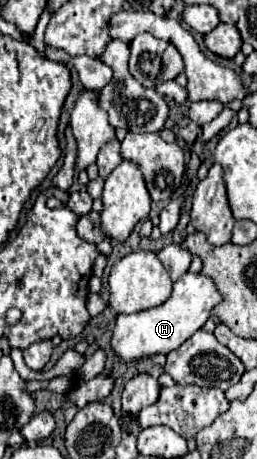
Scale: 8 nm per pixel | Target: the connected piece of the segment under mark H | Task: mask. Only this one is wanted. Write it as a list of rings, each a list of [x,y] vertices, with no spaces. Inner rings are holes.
[[[186,272],[182,278],[174,282],[172,296],[156,308],[142,310],[136,314],[120,314],[116,318],[112,348],[118,352],[122,360],[138,360],[152,354],[168,354],[176,350],[182,342],[186,342],[196,330],[200,330],[206,320],[210,318],[212,308],[222,300],[222,294],[218,292],[212,278],[204,274],[192,274]]]

